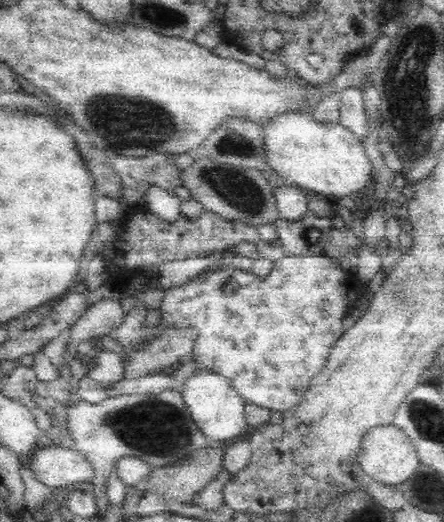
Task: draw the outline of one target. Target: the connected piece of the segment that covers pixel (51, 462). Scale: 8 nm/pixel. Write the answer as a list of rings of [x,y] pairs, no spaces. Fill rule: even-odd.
[[[66,445],[40,449],[32,460],[26,460],[25,463],[41,482],[50,487],[64,487],[76,482],[95,485],[98,481],[92,462]]]

